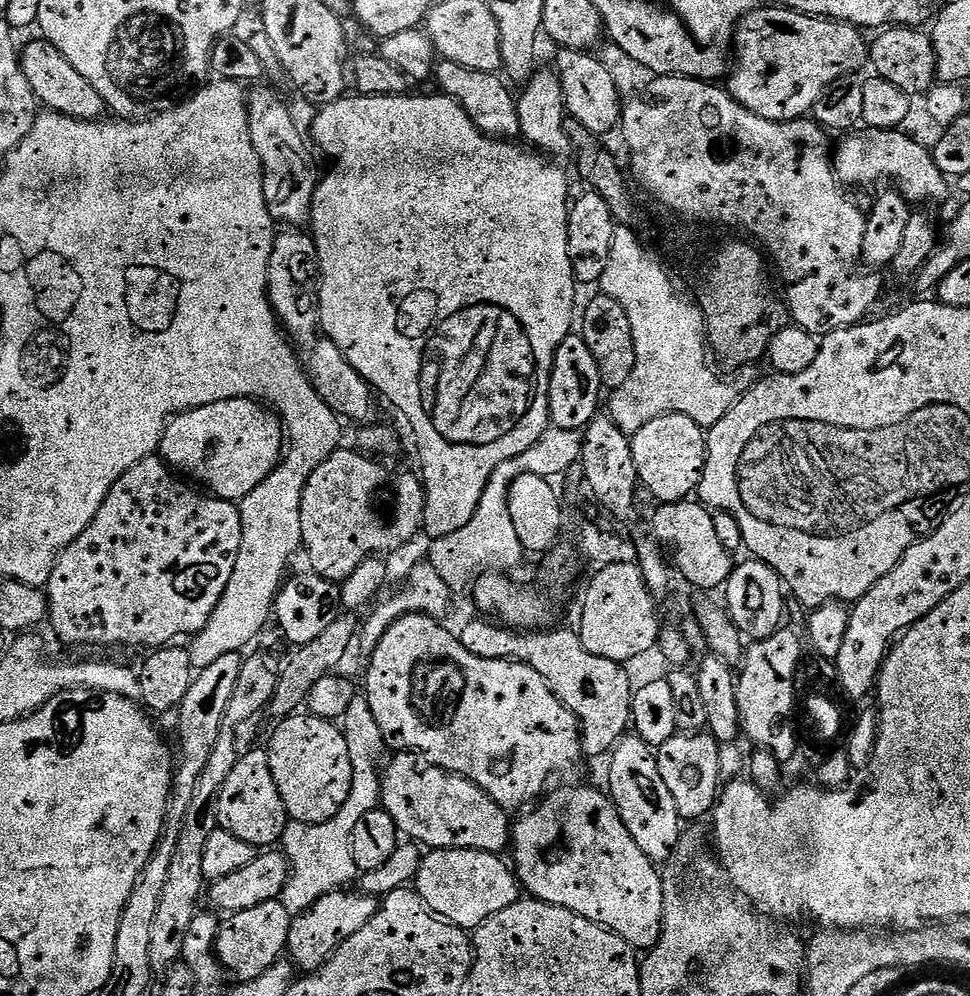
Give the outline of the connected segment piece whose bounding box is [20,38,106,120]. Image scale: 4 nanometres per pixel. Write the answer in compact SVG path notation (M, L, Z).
M43 38L35 39L25 48L23 45L20 52L20 65L26 74L26 82L30 82L34 90L37 101L45 109L61 112L64 116L76 117L79 120L101 119L106 112L102 94L98 94L98 90L94 90L94 86L90 86L90 82L86 82L86 78L82 78L82 74L74 70L74 66L70 66L66 54L62 54L58 46Z

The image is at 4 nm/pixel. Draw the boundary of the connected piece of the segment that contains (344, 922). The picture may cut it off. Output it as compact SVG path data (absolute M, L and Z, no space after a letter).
M341 890L318 898L310 910L292 918L286 949L291 963L301 973L317 972L337 952L342 942L358 934L358 930L362 930L362 926L366 926L379 909L380 900L377 897L367 896L359 890Z

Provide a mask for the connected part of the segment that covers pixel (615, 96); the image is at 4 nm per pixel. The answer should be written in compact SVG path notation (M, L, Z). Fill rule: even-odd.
M566 48L557 53L554 68L560 74L567 115L586 126L586 130L597 134L615 129L622 115L622 97L599 55L574 48Z

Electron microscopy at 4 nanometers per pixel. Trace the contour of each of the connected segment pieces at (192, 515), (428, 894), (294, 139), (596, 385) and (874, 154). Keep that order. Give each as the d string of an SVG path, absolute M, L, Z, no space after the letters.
M159 455L142 458L142 462L130 466L130 470L126 470L126 474L122 474L122 478L114 482L110 494L106 494L106 502L102 502L98 514L94 514L94 522L90 522L90 526L86 526L86 530L82 530L82 534L78 534L78 538L70 542L64 553L56 558L56 565L46 585L48 615L53 630L66 643L101 644L104 648L132 647L155 650L171 645L175 641L172 640L175 636L195 637L206 626L206 622L210 622L210 614L214 614L214 610L220 605L226 586L234 574L238 550L242 550L242 518L239 507L233 501L205 494L199 487L191 488L187 483L191 484L169 468Z
M434 848L421 859L420 869L414 881L418 895L435 915L450 921L454 926L465 930L475 930L489 920L494 914L514 906L522 898L522 885L516 878L511 863L504 861L503 855L469 848Z
M256 86L256 87L253 87L253 88L252 88L252 89L251 89L251 91L249 91L249 92L248 92L248 93L247 93L247 98L248 98L248 121L249 121L249 122L250 122L250 142L254 142L254 154L258 154L258 158L259 158L259 159L260 159L260 161L261 161L261 162L262 162L262 174L263 174L263 175L264 175L264 193L265 193L265 194L266 194L266 206L267 206L267 207L268 207L268 209L269 209L269 210L270 210L270 214L271 214L271 215L272 215L272 219L273 219L273 221L276 221L276 222L279 222L279 223L280 223L280 220L281 220L281 222L282 222L282 223L281 223L281 225L284 225L284 226L304 226L304 225L307 225L307 224L308 224L308 223L309 223L309 221L311 221L311 219L312 219L312 203L313 203L313 202L314 202L314 194L315 194L315 193L316 193L316 187L317 187L317 186L318 186L318 185L319 185L319 184L320 184L320 182L321 182L321 179L322 179L322 176L321 176L321 173L320 173L320 172L319 172L319 171L318 171L318 172L317 172L317 173L316 173L316 160L315 160L315 158L314 158L314 157L312 157L312 152L313 152L313 149L312 149L312 148L311 148L311 147L310 147L310 144L309 144L309 141L308 141L308 140L307 140L307 139L306 139L306 136L305 136L305 140L306 140L306 141L304 141L304 136L303 136L303 134L302 134L302 133L300 133L300 128L299 128L299 126L298 126L298 125L296 125L296 120L295 120L295 118L294 118L294 117L292 117L292 112L291 112L291 110L290 110L290 109L288 109L288 104L287 104L287 102L286 102L286 101L284 101L284 100L283 100L283 98L282 98L282 97L280 97L280 96L279 96L279 94L278 94L278 93L276 93L276 92L275 92L275 90L274 90L274 89L272 89L272 88L260 88L260 87L264 87L264 86Z
M570 334L558 346L554 354L554 366L550 374L550 414L551 427L562 430L579 431L588 427L602 408L602 385L598 362L594 362L594 354L590 354L590 346L586 346L583 336Z
M863 127L863 132L849 133L834 152L836 177L845 186L876 184L879 180L893 180L895 187L910 202L916 200L944 200L948 196L949 177L938 170L931 151L910 139L899 129Z

